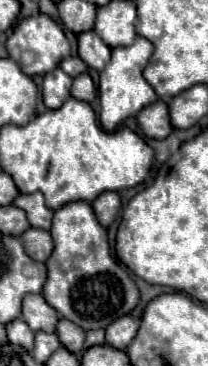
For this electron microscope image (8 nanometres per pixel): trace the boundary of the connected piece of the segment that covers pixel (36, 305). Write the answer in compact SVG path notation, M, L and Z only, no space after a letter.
M26 295L22 301L22 321L26 321L32 331L54 333L58 313L44 301L42 295Z

